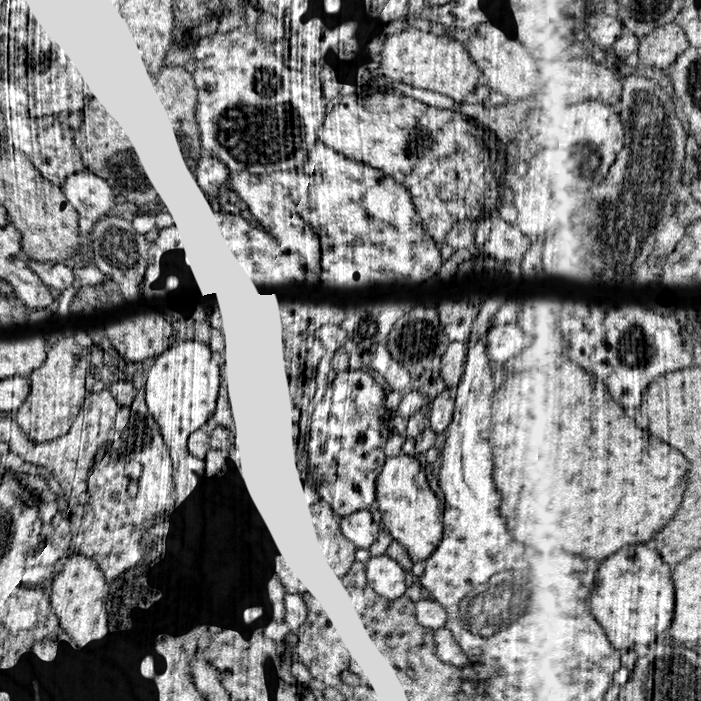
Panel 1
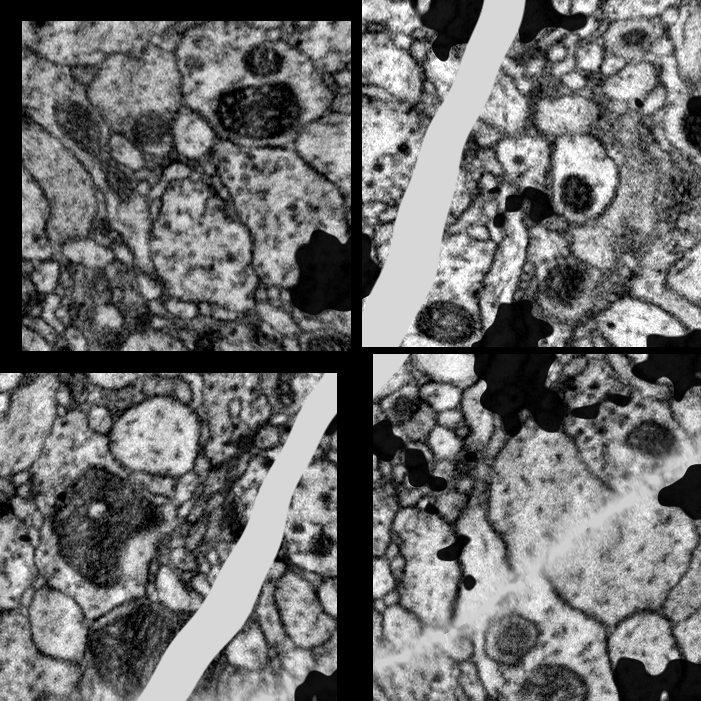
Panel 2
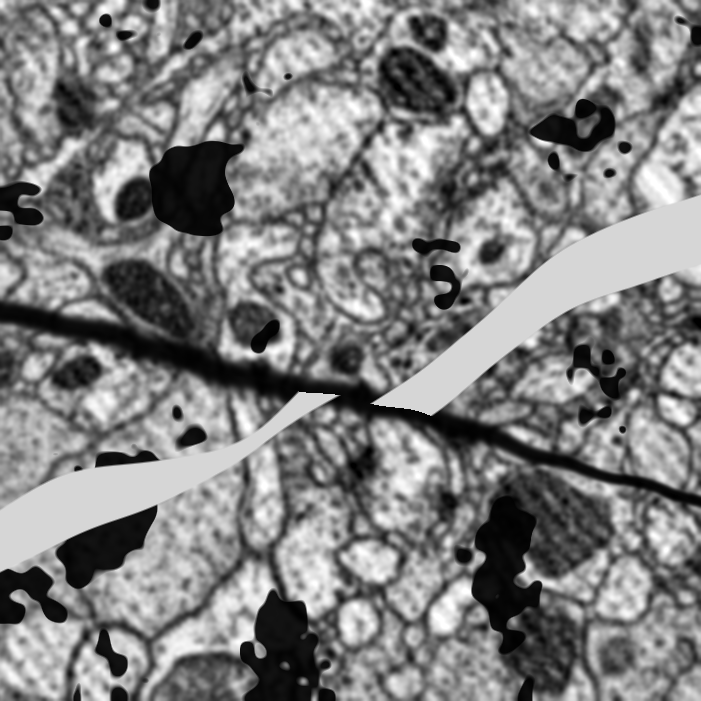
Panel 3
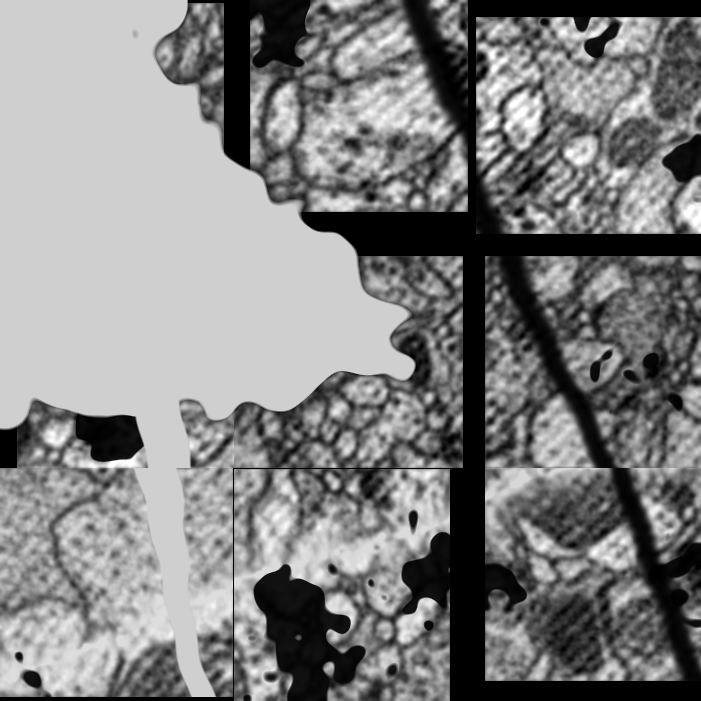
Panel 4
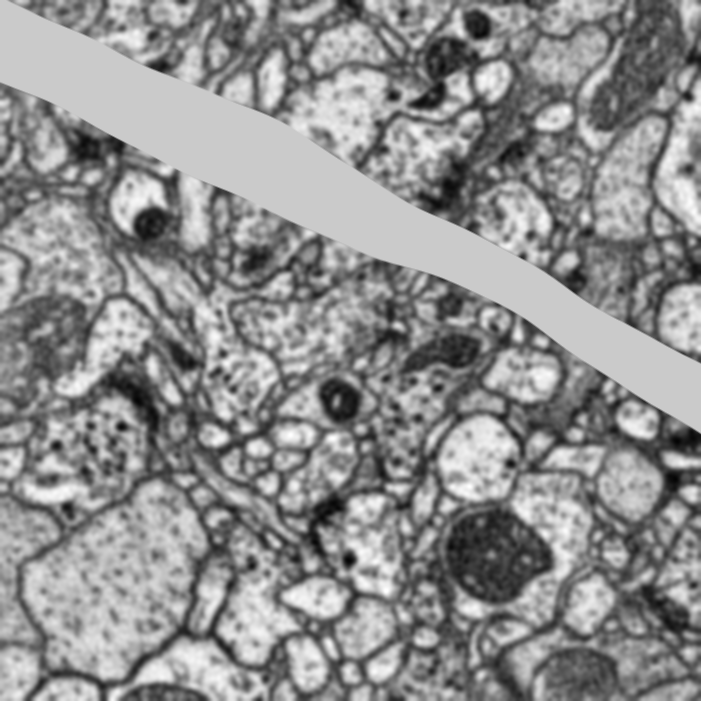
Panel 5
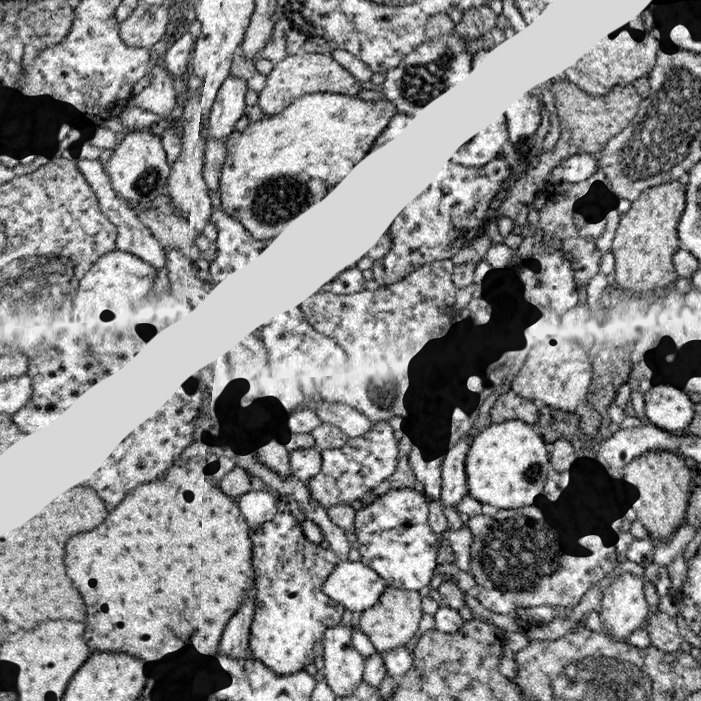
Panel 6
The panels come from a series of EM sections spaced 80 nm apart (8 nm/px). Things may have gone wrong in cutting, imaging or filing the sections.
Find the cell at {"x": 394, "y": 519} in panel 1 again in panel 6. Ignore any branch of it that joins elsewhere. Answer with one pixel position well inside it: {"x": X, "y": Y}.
{"x": 291, "y": 615}

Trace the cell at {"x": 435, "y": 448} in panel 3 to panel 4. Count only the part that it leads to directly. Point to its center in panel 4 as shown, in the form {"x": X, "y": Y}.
{"x": 409, "y": 478}

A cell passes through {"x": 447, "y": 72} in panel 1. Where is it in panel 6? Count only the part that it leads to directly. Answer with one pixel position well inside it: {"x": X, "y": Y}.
{"x": 308, "y": 73}

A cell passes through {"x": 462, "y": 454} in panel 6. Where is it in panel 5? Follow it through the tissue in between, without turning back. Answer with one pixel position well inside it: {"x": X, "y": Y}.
{"x": 424, "y": 499}

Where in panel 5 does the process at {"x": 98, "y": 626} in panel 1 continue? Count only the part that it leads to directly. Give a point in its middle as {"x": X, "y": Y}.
{"x": 592, "y": 601}

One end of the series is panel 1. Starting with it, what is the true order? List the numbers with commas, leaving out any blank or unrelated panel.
1, 2, 3, 4, 5, 6

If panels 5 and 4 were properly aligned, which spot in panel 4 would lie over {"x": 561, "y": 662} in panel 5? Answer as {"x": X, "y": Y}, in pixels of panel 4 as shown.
{"x": 640, "y": 603}

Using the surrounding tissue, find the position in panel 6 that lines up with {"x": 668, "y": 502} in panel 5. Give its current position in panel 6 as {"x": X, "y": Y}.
{"x": 696, "y": 498}

